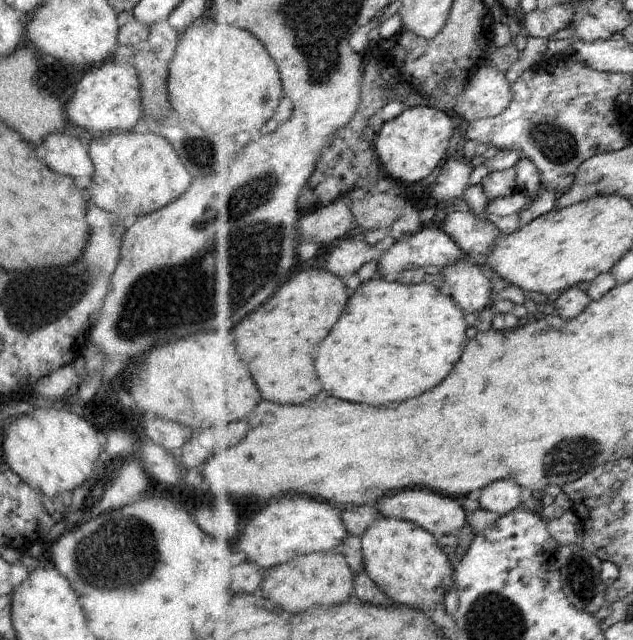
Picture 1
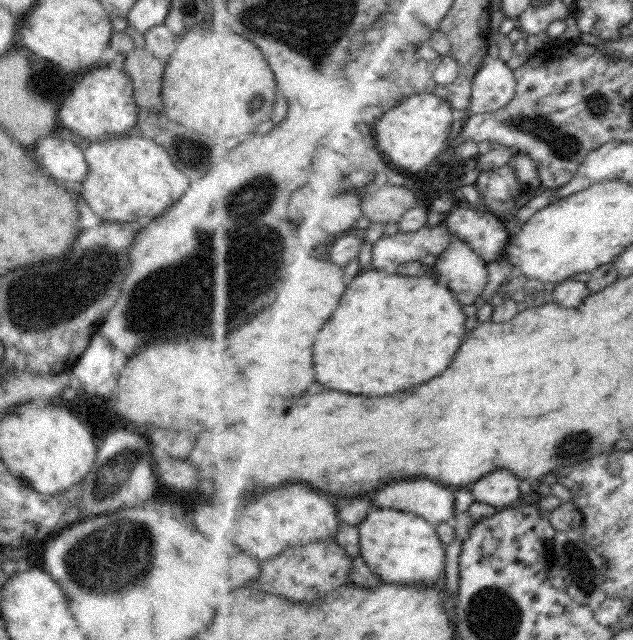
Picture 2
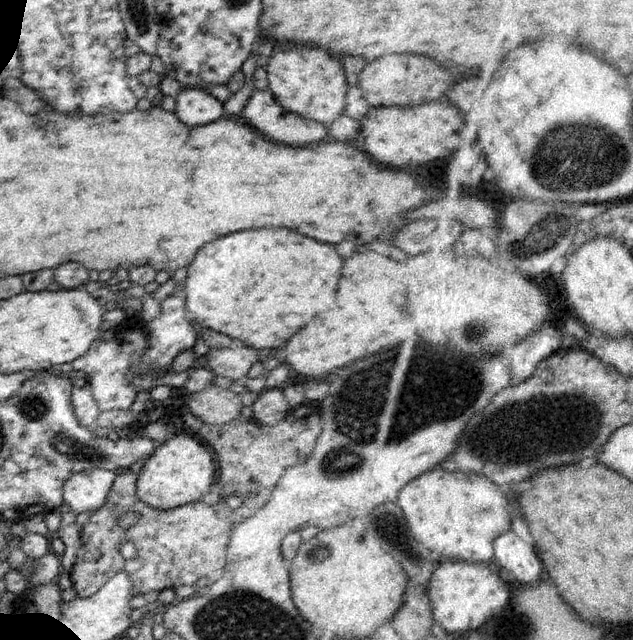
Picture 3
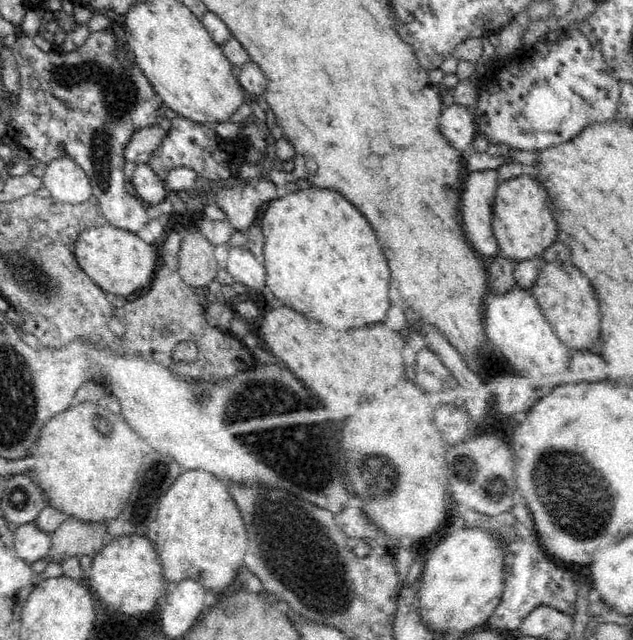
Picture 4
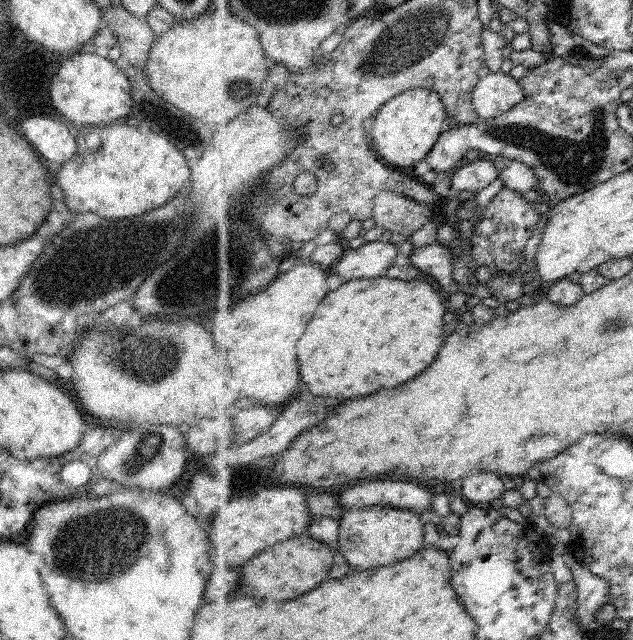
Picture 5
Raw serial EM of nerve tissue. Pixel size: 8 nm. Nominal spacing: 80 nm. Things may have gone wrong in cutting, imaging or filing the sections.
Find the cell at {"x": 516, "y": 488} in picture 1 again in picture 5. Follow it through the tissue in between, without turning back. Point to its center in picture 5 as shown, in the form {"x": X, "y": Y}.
{"x": 482, "y": 490}

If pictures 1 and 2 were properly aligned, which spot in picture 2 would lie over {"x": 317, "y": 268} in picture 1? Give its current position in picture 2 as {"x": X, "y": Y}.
{"x": 317, "y": 261}

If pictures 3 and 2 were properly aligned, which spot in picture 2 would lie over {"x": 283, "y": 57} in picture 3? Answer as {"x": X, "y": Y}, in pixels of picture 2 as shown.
{"x": 424, "y": 558}

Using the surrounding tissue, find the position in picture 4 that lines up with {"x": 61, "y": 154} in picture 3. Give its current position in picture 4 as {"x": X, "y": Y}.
{"x": 359, "y": 18}

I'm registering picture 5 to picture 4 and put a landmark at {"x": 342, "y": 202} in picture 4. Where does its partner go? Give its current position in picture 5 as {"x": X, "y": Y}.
{"x": 429, "y": 364}

